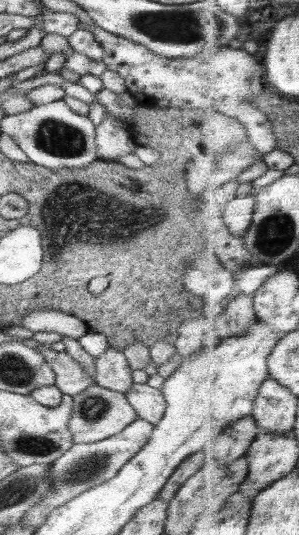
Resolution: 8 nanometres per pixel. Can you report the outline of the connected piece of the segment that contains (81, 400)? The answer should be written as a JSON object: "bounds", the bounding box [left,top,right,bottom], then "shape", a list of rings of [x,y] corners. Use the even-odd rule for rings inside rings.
{"bounds":[68,384,138,443],"shape":[[[93,384],[73,397],[72,415],[68,422],[74,443],[99,442],[119,434],[138,416],[126,394]]]}

